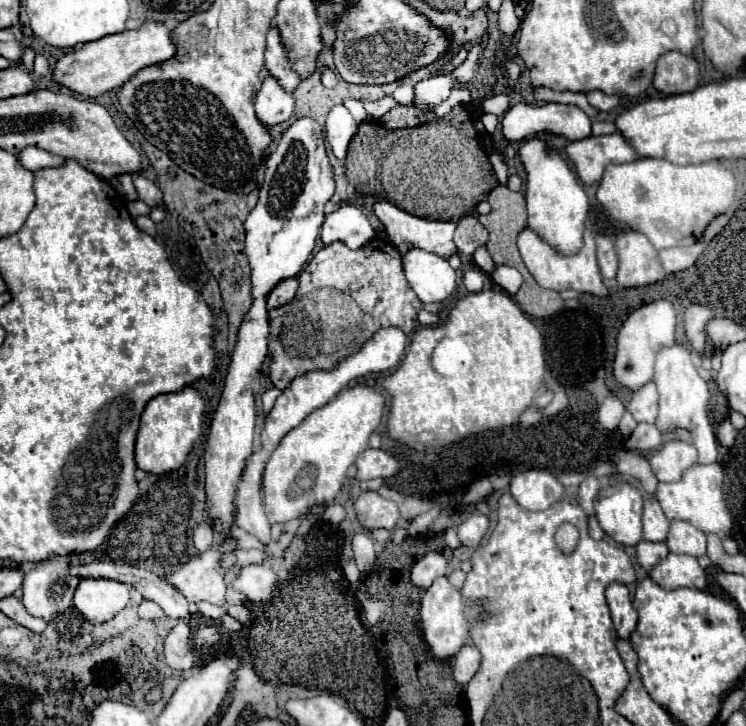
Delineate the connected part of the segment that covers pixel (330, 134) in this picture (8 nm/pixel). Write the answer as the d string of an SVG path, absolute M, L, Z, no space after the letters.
M337 105L329 111L325 125L325 139L339 161L345 161L349 141L357 133L357 125L359 123L351 117L351 113L343 105Z

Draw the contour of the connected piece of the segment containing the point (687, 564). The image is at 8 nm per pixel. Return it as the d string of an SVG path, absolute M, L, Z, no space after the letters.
M669 553L655 569L649 571L649 577L663 589L677 589L677 587L695 587L705 589L707 577L703 579L705 571L699 567L697 559L691 555L675 555Z

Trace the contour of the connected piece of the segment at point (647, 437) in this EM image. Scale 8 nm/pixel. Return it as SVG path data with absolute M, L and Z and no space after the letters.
M639 423L637 429L631 433L631 437L625 443L625 449L655 449L663 441L663 433L651 425L651 423Z

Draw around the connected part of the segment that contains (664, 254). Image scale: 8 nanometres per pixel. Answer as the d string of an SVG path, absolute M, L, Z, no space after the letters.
M695 241L695 245L689 245L689 247L675 247L675 249L659 251L659 259L667 273L677 273L691 267L697 261L697 257L703 253L703 249L705 249L705 243Z

